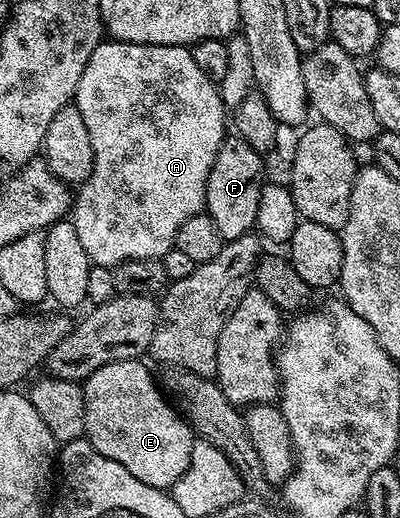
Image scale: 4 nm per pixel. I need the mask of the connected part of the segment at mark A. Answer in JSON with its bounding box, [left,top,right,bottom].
[70,40,226,268]

